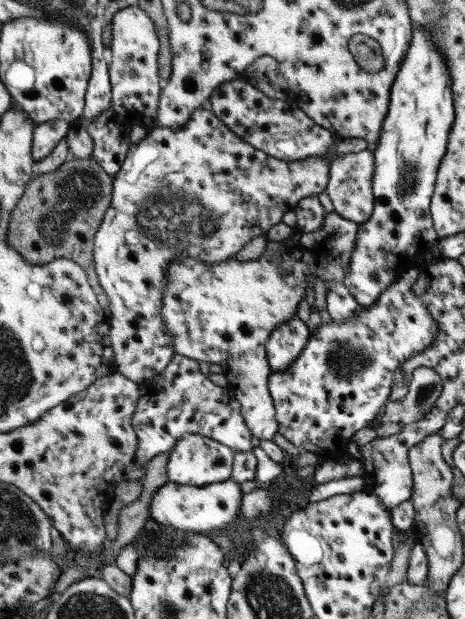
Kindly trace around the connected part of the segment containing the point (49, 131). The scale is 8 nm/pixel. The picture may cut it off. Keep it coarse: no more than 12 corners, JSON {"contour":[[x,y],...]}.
{"contour":[[63,119],[35,124],[34,161],[42,161],[72,126]]}

